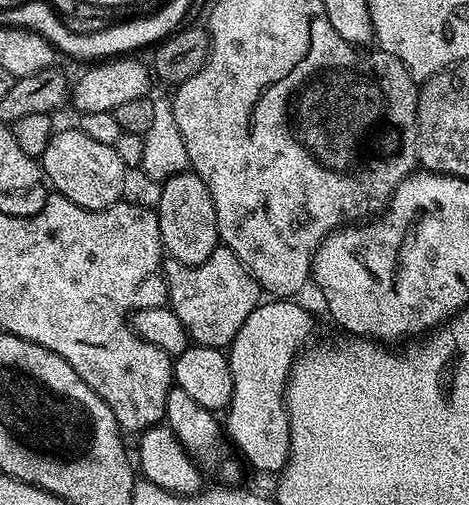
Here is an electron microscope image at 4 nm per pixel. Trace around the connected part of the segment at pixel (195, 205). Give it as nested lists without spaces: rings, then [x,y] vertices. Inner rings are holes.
[[[191,171],[176,173],[159,186],[160,202],[154,205],[160,244],[171,260],[183,265],[206,263],[218,247],[220,232],[214,215],[214,199],[198,174]]]

